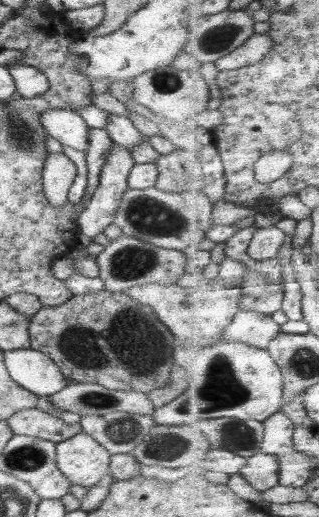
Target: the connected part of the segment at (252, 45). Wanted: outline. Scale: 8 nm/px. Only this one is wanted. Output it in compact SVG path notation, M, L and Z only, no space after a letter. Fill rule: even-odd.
M255 34L245 45L216 61L217 66L221 71L234 71L242 67L254 66L263 61L263 58L271 52L274 45L275 41L271 35Z

